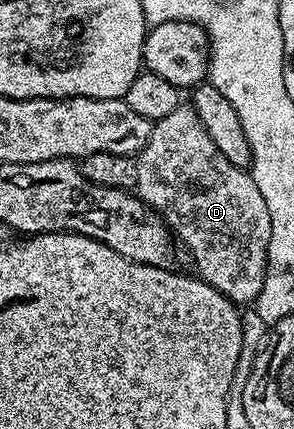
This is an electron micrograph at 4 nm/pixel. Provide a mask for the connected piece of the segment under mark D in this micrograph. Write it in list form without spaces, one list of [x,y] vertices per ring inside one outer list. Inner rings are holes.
[[[180,105],[173,109],[173,113],[154,120],[149,141],[139,152],[135,164],[137,181],[134,190],[143,202],[162,215],[167,226],[177,236],[178,242],[182,246],[184,243],[191,250],[191,259],[199,270],[196,271],[198,278],[220,291],[230,303],[254,304],[267,276],[267,254],[271,236],[269,208],[265,206],[265,197],[261,197],[261,189],[257,189],[251,174],[244,168],[233,165],[233,161],[229,161],[229,157],[225,157],[225,153],[221,153],[221,149],[213,145],[213,137],[209,137],[195,108]]]

